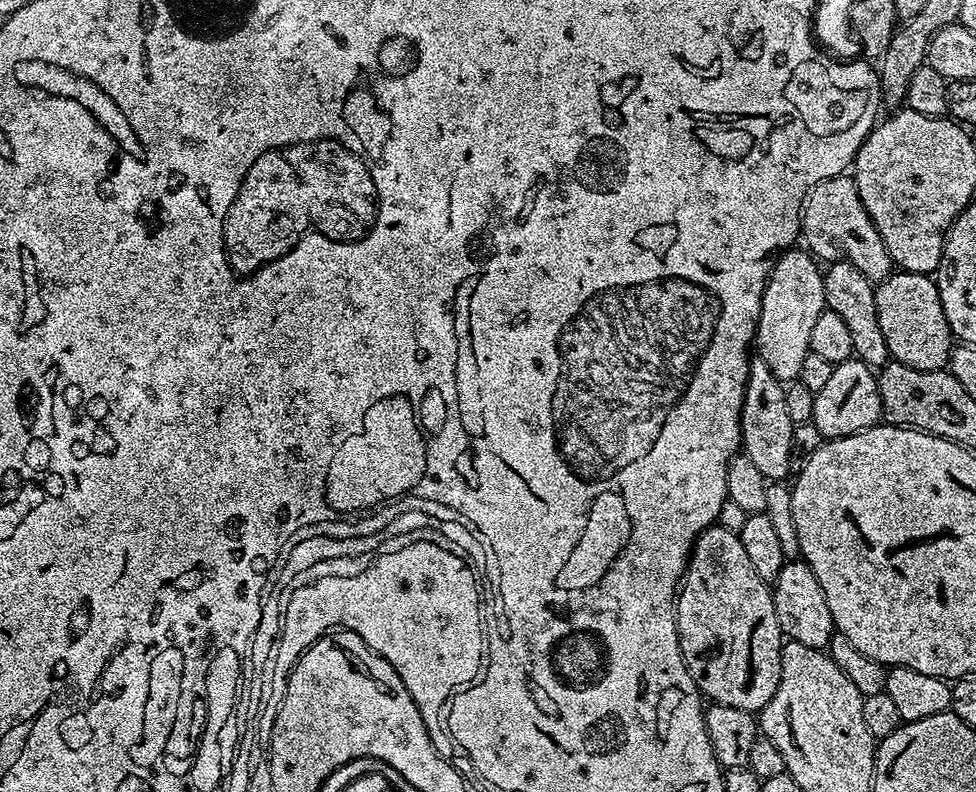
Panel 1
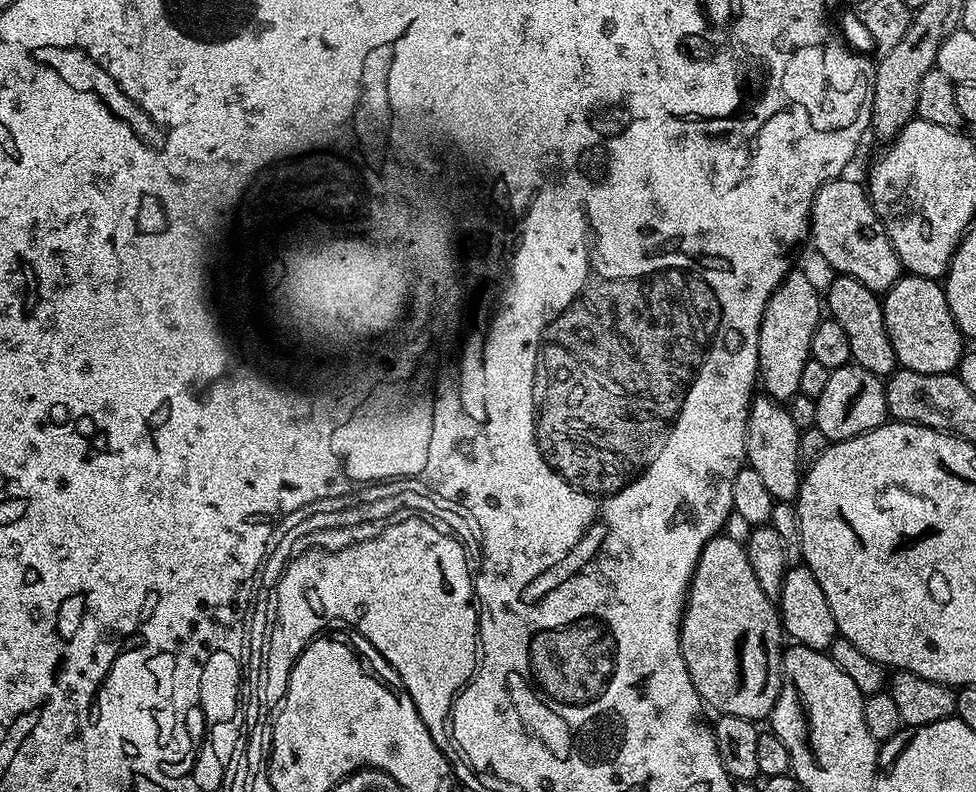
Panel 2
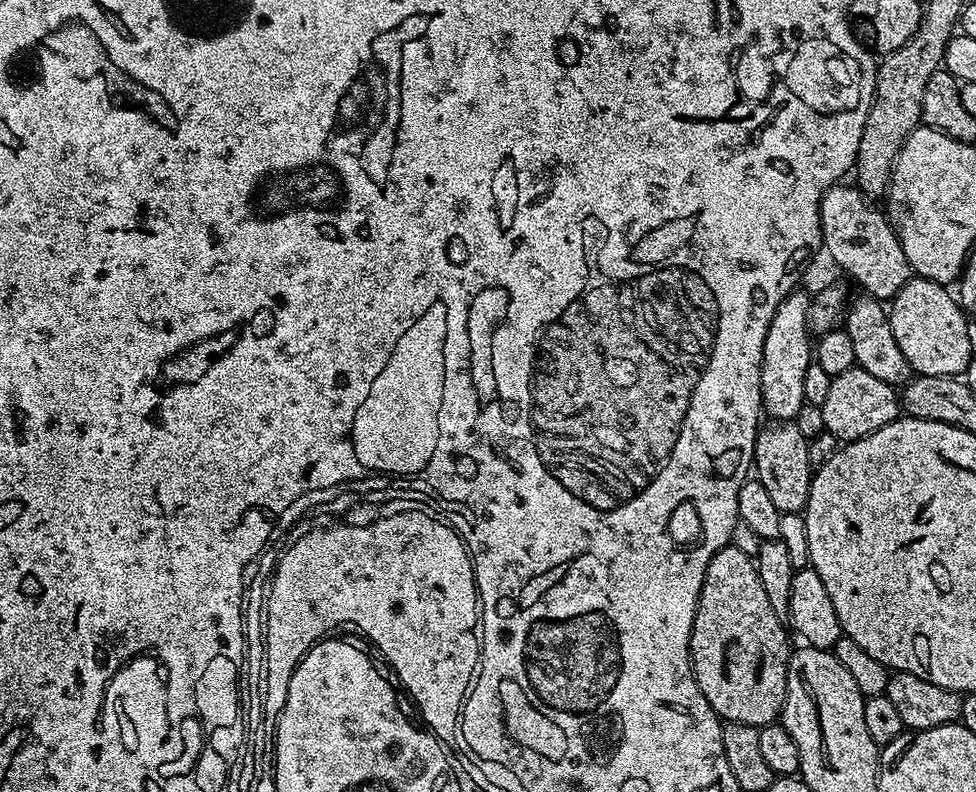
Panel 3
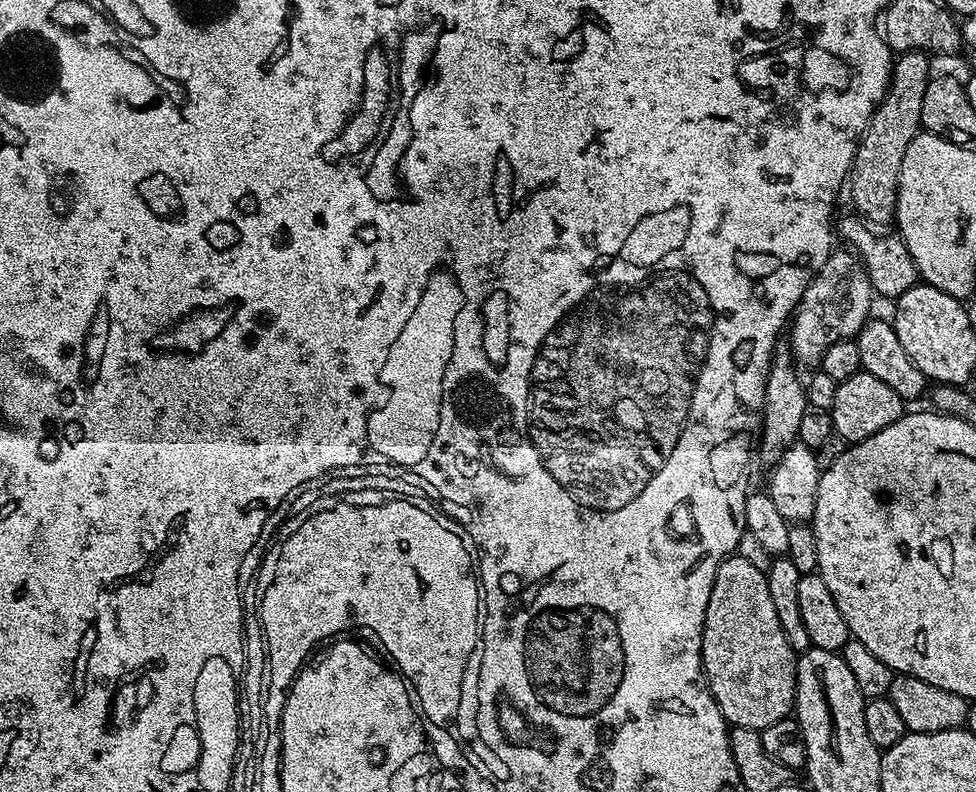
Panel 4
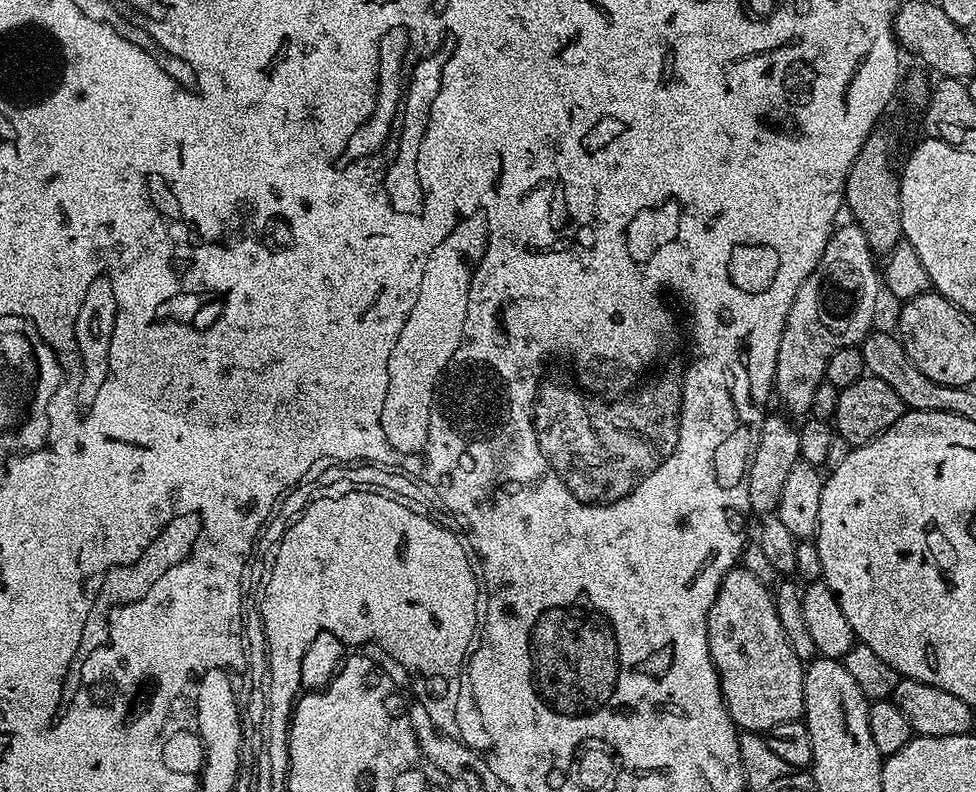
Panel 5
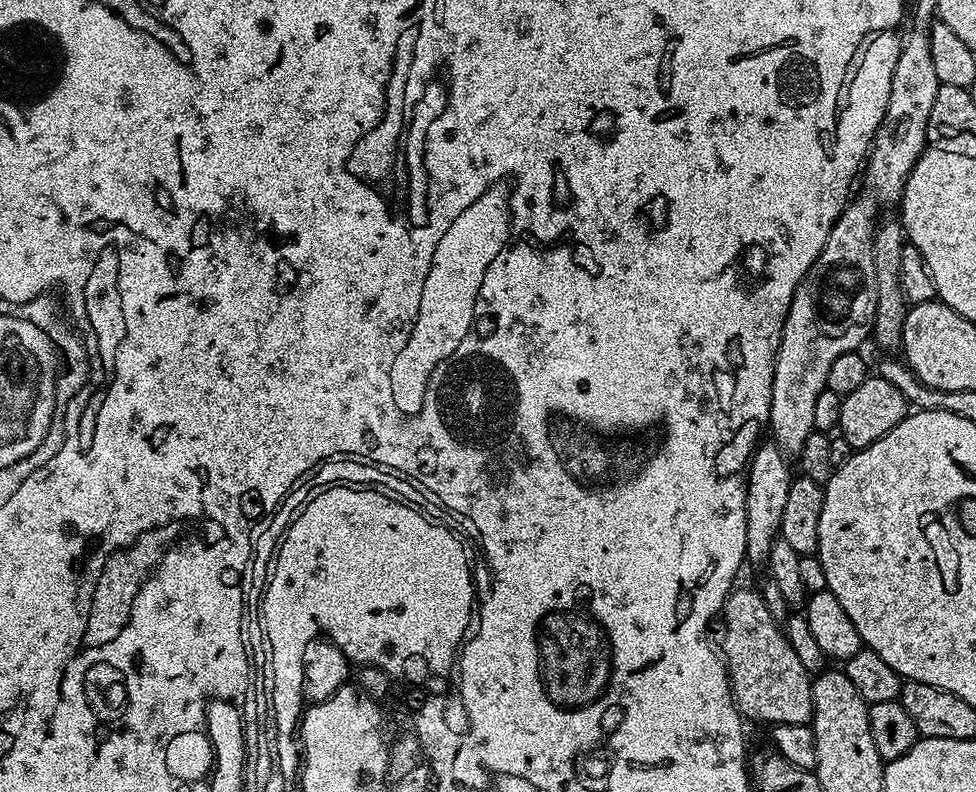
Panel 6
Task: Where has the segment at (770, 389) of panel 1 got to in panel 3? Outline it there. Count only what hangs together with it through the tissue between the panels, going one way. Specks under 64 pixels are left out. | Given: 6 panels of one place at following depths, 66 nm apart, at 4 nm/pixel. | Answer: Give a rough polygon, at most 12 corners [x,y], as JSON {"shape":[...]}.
{"shape":[[795,422],[756,436],[754,476],[782,512],[803,513],[814,469]]}

